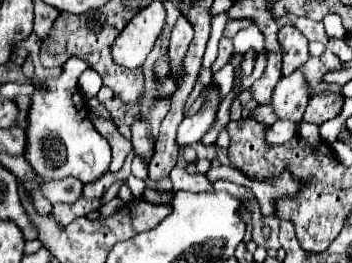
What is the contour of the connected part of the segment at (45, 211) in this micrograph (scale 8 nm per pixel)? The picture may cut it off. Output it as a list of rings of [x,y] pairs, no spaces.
[[[29,56],[22,66],[24,75],[34,86],[42,86],[44,92],[36,92],[30,100],[28,108],[28,128],[26,128],[26,154],[24,158],[32,166],[36,180],[24,180],[22,186],[30,196],[30,202],[40,216],[52,214],[52,204],[42,196],[40,184],[44,180],[62,180],[62,178],[78,178],[82,184],[96,182],[102,174],[108,172],[110,166],[110,144],[104,136],[98,134],[94,124],[90,122],[84,106],[84,98],[78,92],[78,78],[88,68],[84,60],[70,58],[58,78],[38,80],[34,76],[34,66]]]

